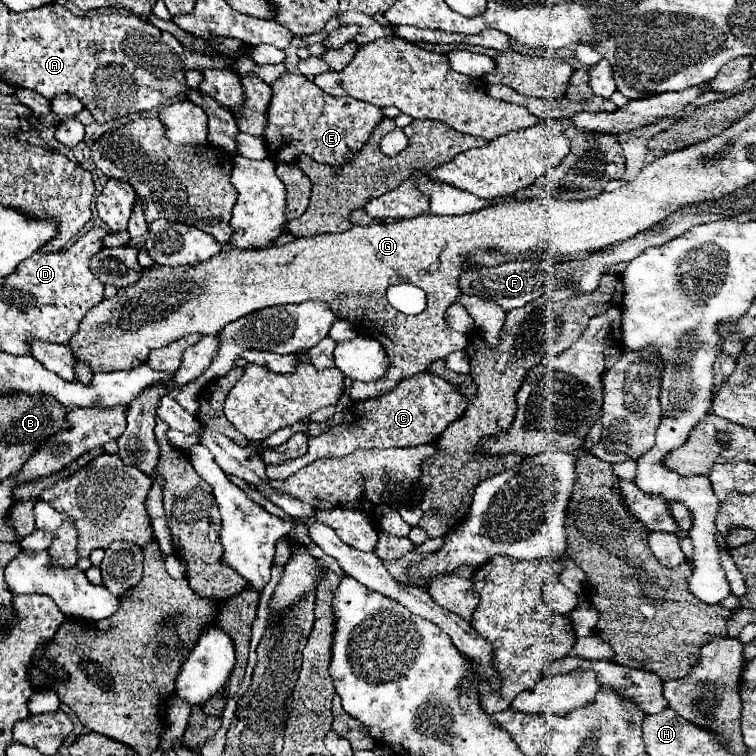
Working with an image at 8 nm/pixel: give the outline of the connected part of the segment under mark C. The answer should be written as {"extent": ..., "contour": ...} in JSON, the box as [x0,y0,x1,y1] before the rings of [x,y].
{"extent":[266,372,468,480],"contour":[[[430,372],[414,374],[410,378],[400,380],[400,384],[384,396],[352,402],[346,408],[344,420],[340,424],[328,428],[316,438],[310,438],[310,446],[304,456],[278,466],[270,464],[266,466],[266,474],[270,480],[286,480],[290,474],[298,472],[300,468],[312,464],[318,458],[341,458],[358,448],[406,448],[432,444],[440,438],[448,424],[452,424],[464,414],[468,404],[468,398],[446,380]]]}

